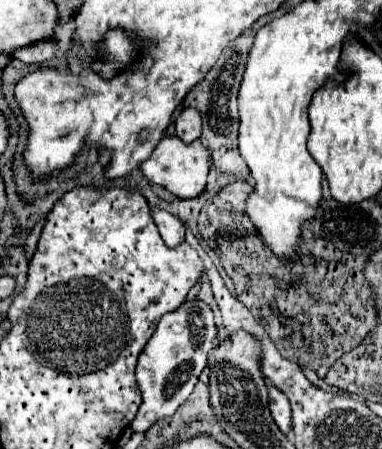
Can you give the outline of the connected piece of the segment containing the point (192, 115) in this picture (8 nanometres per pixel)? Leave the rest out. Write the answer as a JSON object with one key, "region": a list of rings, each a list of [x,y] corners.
{"region":[[[185,108],[179,118],[175,120],[175,130],[177,136],[183,142],[193,142],[201,136],[201,116],[195,108]]]}

